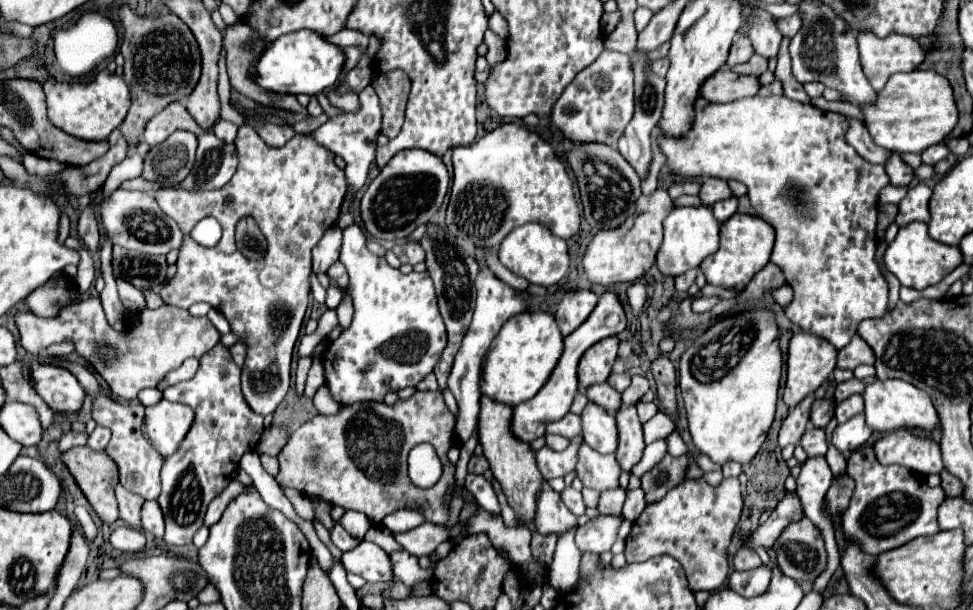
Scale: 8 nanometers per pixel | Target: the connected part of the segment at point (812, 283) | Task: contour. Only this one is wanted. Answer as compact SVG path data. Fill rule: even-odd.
M748 96L748 98L740 98L728 104L708 104L704 110L696 112L692 128L688 130L686 136L668 136L668 134L658 134L656 142L660 146L660 152L666 156L666 166L672 170L672 174L680 176L680 178L722 178L722 180L738 180L742 184L746 184L748 188L748 196L752 206L756 208L756 212L760 214L762 220L766 220L770 226L774 226L776 230L776 244L772 250L772 262L778 264L786 276L786 282L794 288L794 300L790 302L790 306L784 308L786 316L798 324L802 330L816 334L824 340L828 340L836 350L848 346L848 342L852 340L852 336L856 334L858 324L864 318L880 318L886 312L888 306L888 284L884 280L884 276L880 274L876 260L874 260L874 252L876 252L876 198L878 192L890 182L888 174L884 170L884 166L880 164L870 164L866 160L862 160L856 150L852 146L846 144L844 140L844 132L848 130L848 120L836 112L826 112L820 110L816 106L810 104L802 104L802 102L792 102L786 96Z

